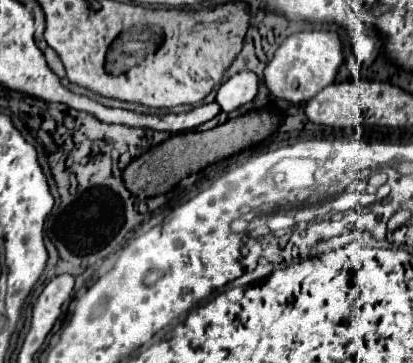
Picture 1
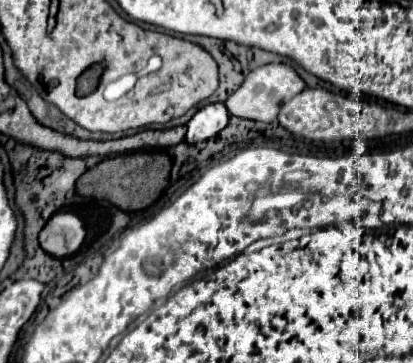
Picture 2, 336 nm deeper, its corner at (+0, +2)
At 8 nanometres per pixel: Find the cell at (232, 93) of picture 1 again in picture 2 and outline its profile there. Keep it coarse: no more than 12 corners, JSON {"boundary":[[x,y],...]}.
{"boundary":[[224,102],[200,108],[188,122],[186,142],[212,138],[230,120]]}

